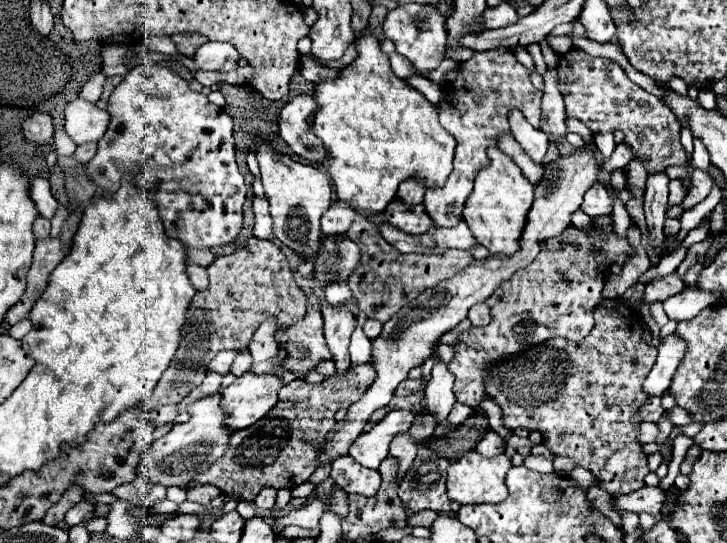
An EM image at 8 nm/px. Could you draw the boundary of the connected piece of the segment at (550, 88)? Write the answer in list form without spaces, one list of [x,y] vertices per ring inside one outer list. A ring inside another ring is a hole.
[[[558,64],[554,68],[546,68],[544,72],[544,96],[542,96],[542,130],[560,138],[566,134],[566,112],[564,112],[564,98],[558,90]]]

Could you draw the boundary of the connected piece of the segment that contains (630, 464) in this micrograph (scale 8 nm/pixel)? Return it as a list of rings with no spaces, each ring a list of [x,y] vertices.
[[[614,298],[612,302],[614,306],[610,306],[610,300],[608,304],[596,306],[596,326],[584,342],[552,338],[538,346],[530,346],[522,354],[514,354],[514,358],[504,358],[486,366],[484,384],[490,398],[502,408],[502,422],[506,428],[538,430],[544,446],[590,470],[598,480],[598,488],[618,496],[644,488],[644,476],[650,472],[648,456],[638,442],[640,424],[630,420],[638,416],[642,404],[648,400],[648,394],[642,394],[642,382],[656,362],[656,348],[644,340],[642,316],[630,310],[624,300]]]

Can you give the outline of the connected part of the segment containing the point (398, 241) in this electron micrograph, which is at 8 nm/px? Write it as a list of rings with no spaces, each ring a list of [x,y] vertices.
[[[460,220],[452,228],[432,226],[426,234],[410,236],[390,224],[380,224],[380,234],[400,252],[420,252],[420,254],[442,254],[448,248],[472,248],[476,242],[470,234],[470,228]]]

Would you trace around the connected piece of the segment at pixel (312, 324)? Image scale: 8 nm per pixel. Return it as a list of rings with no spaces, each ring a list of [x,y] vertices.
[[[308,308],[304,320],[300,320],[294,326],[290,326],[288,330],[276,330],[276,340],[278,340],[280,346],[286,346],[286,352],[288,352],[288,356],[284,360],[284,366],[290,372],[294,372],[296,376],[300,376],[300,378],[308,370],[312,370],[318,360],[330,358],[330,350],[328,350],[328,346],[324,342],[324,336],[322,336],[322,314],[316,308]]]

